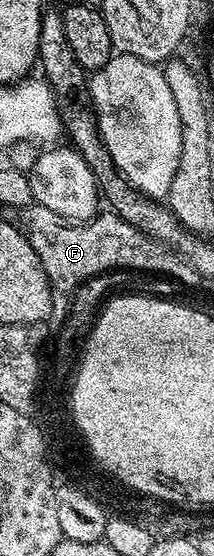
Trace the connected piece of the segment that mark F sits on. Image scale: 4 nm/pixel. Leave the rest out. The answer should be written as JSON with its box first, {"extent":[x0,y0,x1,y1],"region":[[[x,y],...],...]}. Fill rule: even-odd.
{"extent":[17,202,194,293],"region":[[[34,202],[18,209],[17,227],[39,255],[41,266],[56,293],[74,293],[82,287],[91,273],[116,265],[163,269],[165,272],[171,271],[176,276],[182,276],[184,280],[194,280],[194,273],[186,265],[179,263],[175,256],[164,252],[163,248],[151,243],[151,240],[140,236],[138,229],[129,222],[123,221],[116,214],[103,215],[96,215],[93,220],[72,222]]]}

